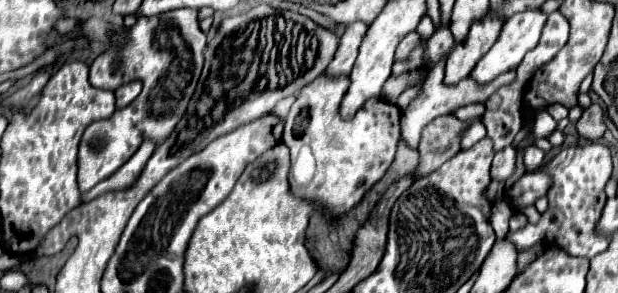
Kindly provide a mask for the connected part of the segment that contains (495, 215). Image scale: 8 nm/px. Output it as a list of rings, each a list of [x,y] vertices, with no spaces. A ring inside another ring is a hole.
[[[506,200],[499,201],[499,207],[494,204],[490,211],[489,222],[496,232],[497,239],[504,239],[509,231],[509,220],[513,211]]]

